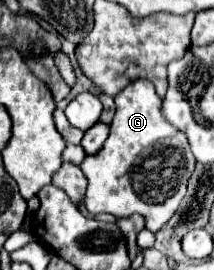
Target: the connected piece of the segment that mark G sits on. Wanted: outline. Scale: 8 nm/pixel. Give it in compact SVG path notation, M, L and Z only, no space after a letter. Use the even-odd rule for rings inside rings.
M132 81L124 91L120 91L114 97L114 101L116 113L104 147L96 155L88 155L80 165L84 175L88 177L86 209L92 215L110 213L114 217L130 217L138 213L146 219L146 228L156 233L176 213L180 201L184 199L186 185L194 171L196 159L190 151L186 135L178 131L174 125L170 125L166 117L160 115L162 103L150 81ZM166 153L170 153L172 159L166 159ZM146 155L148 173L128 173L134 165L142 169Z

